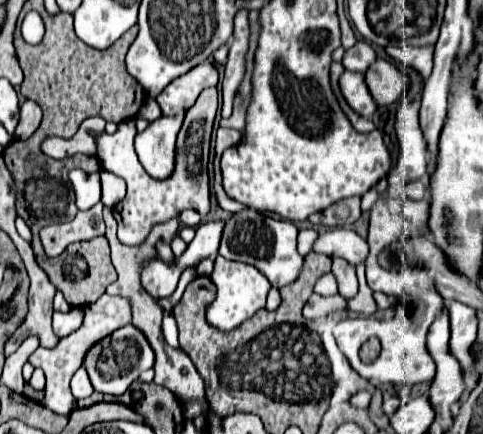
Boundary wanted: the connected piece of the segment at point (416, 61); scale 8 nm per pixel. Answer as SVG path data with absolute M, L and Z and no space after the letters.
M391 46L391 48L387 48L387 54L391 56L403 72L407 72L409 68L415 68L423 74L423 78L427 78L431 74L433 46L425 46L425 48L397 48L397 46Z

